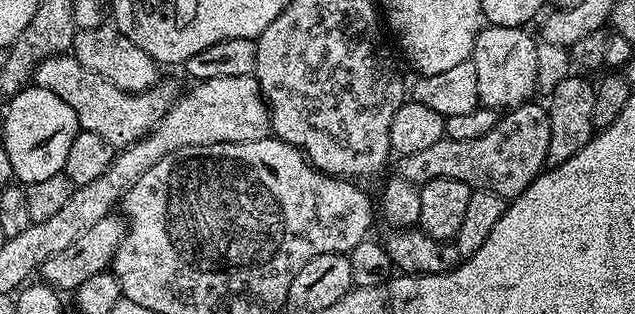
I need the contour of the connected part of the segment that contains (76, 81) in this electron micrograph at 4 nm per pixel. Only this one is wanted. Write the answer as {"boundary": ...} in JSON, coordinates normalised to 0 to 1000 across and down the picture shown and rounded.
{"boundary":[[[112,172],[82,178],[65,194],[52,220],[49,255],[57,277],[80,287],[80,299],[93,299],[93,312],[99,312],[99,325],[118,350],[126,417],[156,427],[156,439],[184,478],[235,430],[260,354],[269,341],[269,306],[266,318],[266,293],[258,280],[258,264],[249,261],[230,293],[197,293],[156,236],[132,217]]]}

